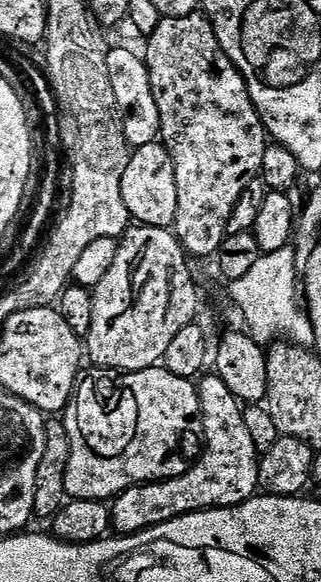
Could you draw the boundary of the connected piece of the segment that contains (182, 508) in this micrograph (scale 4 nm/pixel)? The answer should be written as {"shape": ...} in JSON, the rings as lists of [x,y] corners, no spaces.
{"shape":[[[209,377],[199,386],[204,446],[201,457],[179,478],[132,486],[112,499],[112,529],[118,535],[139,534],[164,522],[182,518],[184,514],[195,514],[198,510],[223,510],[230,506],[241,506],[258,493],[259,455],[247,432],[242,403],[230,392],[227,384],[223,384],[221,378]]]}

